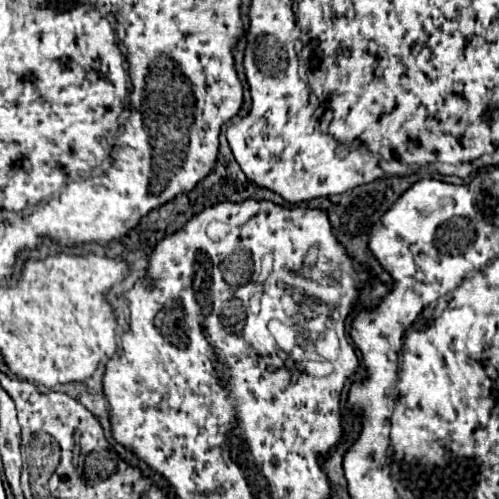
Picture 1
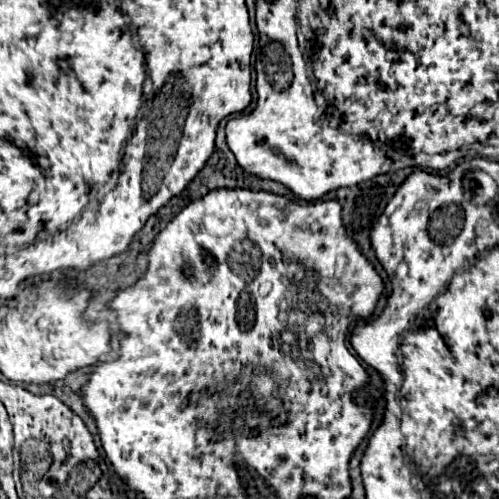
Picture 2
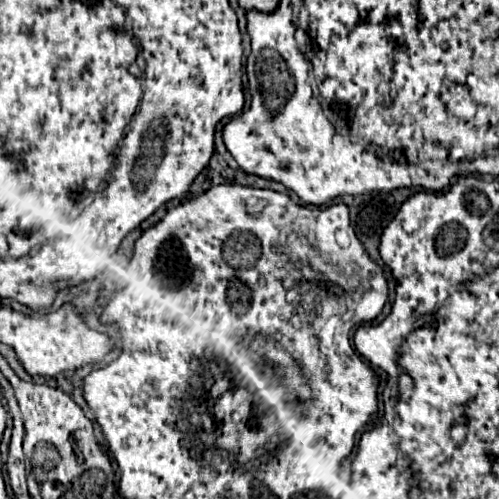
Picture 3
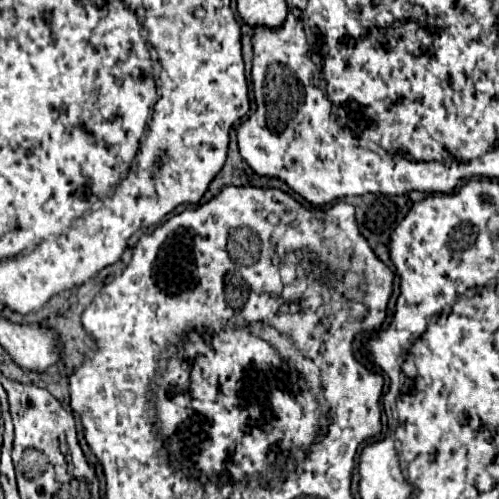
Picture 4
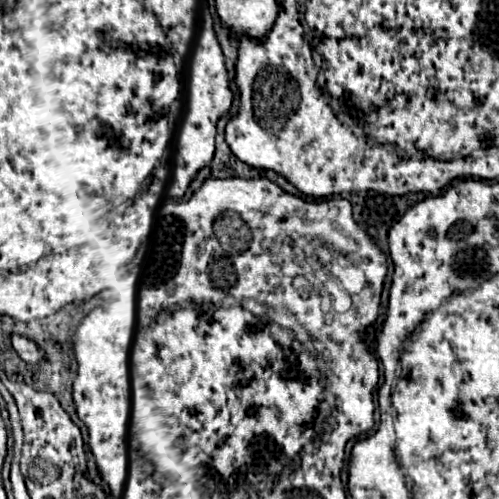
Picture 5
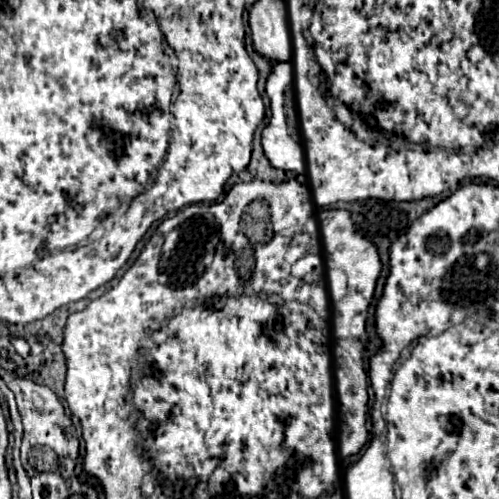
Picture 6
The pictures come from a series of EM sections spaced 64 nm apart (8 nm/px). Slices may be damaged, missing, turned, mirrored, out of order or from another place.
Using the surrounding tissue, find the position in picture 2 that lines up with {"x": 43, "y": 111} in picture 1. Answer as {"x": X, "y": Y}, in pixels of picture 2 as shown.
{"x": 57, "y": 120}

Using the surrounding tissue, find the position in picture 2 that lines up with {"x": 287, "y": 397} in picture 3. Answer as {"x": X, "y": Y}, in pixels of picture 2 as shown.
{"x": 292, "y": 402}

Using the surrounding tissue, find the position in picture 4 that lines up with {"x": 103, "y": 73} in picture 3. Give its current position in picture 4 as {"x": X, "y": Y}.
{"x": 112, "y": 77}

